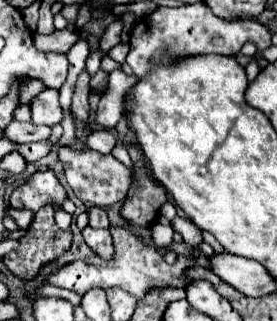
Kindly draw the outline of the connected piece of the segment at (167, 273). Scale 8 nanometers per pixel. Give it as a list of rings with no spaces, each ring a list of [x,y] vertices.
[[[111,225],[109,229],[113,238],[114,249],[116,249],[114,261],[102,261],[100,257],[86,259],[86,261],[74,261],[74,263],[66,265],[64,269],[60,269],[60,273],[50,277],[50,285],[72,289],[80,295],[84,295],[92,287],[102,287],[102,289],[120,287],[120,289],[128,291],[130,295],[134,295],[136,299],[142,299],[150,289],[188,287],[192,283],[186,277],[186,269],[196,265],[192,257],[178,255],[178,259],[172,265],[168,265],[164,261],[162,253],[156,247],[150,247],[150,245],[142,243],[140,235],[136,231],[132,231],[130,225]]]

